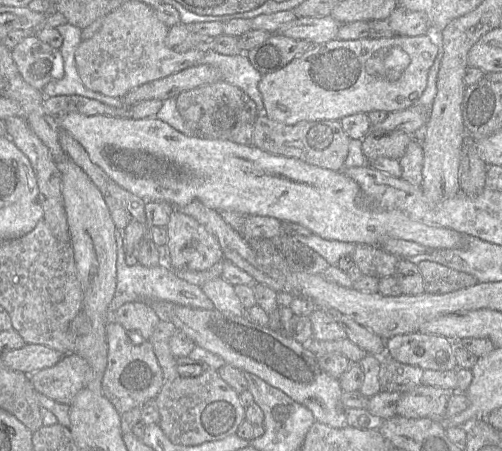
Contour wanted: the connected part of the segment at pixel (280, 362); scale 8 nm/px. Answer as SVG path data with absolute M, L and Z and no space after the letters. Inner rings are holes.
M154 300L148 304L160 320L173 323L177 331L187 334L196 345L220 356L228 364L258 376L307 407L315 421L333 428L348 427L345 407L340 401L343 390L339 380L324 372L315 355L303 344L283 332L272 330L268 325L253 323L245 315L236 316L217 309L193 308L164 300Z

